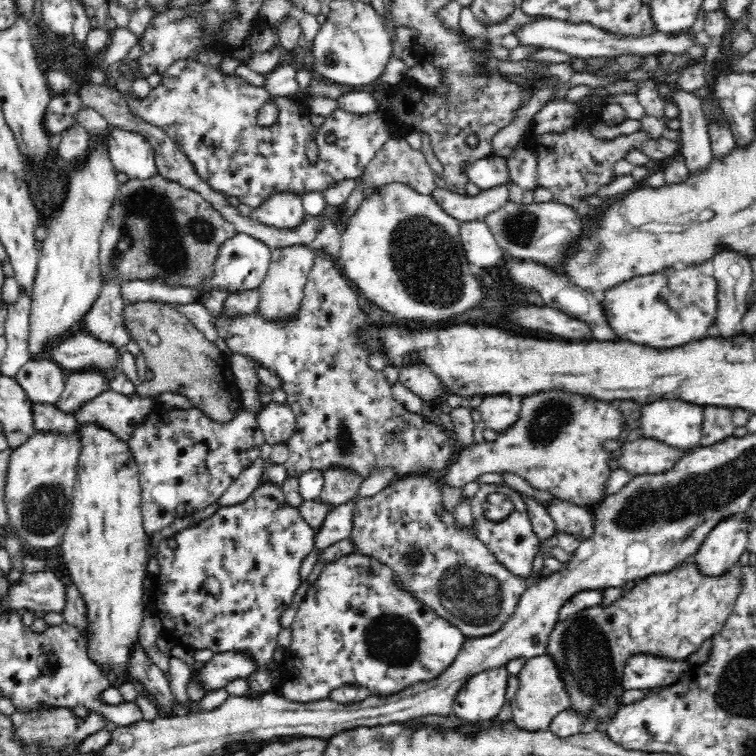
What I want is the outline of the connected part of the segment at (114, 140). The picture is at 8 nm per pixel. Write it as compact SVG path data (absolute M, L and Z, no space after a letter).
M113 127L107 149L115 170L126 172L129 179L149 179L159 174L152 145L134 131Z

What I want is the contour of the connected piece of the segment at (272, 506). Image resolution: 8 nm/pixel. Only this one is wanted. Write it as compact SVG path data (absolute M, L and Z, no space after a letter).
M269 482L261 484L244 502L219 507L210 517L191 522L188 528L163 539L158 544L160 574L153 578L153 587L149 591L158 608L155 615L164 626L163 638L172 645L179 644L193 650L249 652L260 670L268 670L267 664L283 629L280 615L290 606L303 582L302 560L314 546L314 531L299 509L285 501L279 485Z

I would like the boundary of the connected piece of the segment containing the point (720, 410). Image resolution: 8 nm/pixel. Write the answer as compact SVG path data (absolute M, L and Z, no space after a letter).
M705 407L703 412L702 439L700 445L720 443L735 435L737 428L732 423L732 409L730 407Z

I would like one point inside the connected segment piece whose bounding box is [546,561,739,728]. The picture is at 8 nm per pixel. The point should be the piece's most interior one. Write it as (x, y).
(669, 615)

